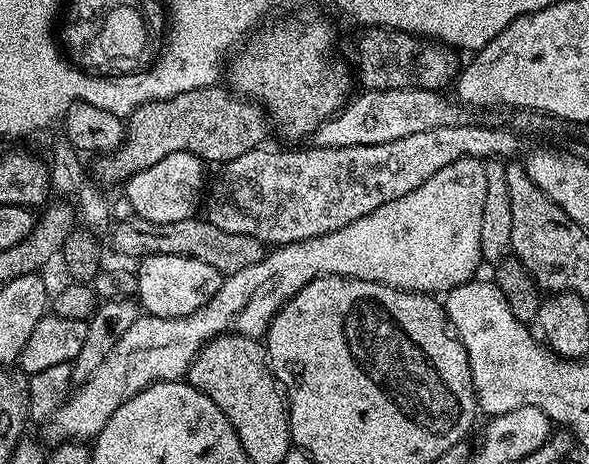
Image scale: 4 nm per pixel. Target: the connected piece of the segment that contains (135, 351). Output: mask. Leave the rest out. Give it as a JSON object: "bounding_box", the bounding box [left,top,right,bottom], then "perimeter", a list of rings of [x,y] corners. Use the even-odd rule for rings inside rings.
{"bounding_box":[49,159,485,441],"perimeter":[[[462,159],[461,161],[453,161],[453,165],[445,165],[445,169],[441,169],[441,173],[433,173],[433,177],[429,177],[429,181],[425,181],[425,185],[417,185],[417,189],[413,189],[413,193],[405,193],[405,197],[397,197],[397,201],[389,201],[385,205],[381,205],[381,209],[373,209],[373,213],[369,213],[365,217],[361,217],[357,221],[353,221],[353,225],[345,225],[345,229],[337,229],[328,235],[321,237],[313,237],[305,241],[297,241],[296,243],[284,243],[276,246],[274,249],[268,250],[261,261],[257,261],[257,265],[249,265],[249,269],[241,269],[241,273],[233,273],[226,276],[221,285],[221,289],[217,289],[217,293],[205,305],[201,305],[201,309],[197,309],[197,313],[189,313],[189,317],[157,317],[156,315],[140,314],[137,321],[133,321],[133,325],[125,333],[125,337],[121,337],[121,341],[117,341],[117,345],[113,345],[113,353],[109,353],[109,357],[105,357],[105,361],[101,361],[101,366],[97,368],[97,373],[93,373],[93,377],[89,377],[85,382],[78,384],[68,395],[67,400],[63,402],[61,407],[57,409],[57,413],[51,416],[49,426],[51,431],[56,435],[59,441],[91,441],[96,435],[101,433],[101,429],[105,429],[105,425],[109,421],[109,417],[113,417],[113,413],[117,413],[117,409],[121,409],[121,405],[125,405],[125,401],[129,401],[133,397],[137,397],[137,393],[141,393],[150,387],[152,383],[173,383],[182,380],[187,374],[189,365],[197,357],[197,353],[209,341],[213,341],[219,335],[244,335],[250,339],[259,339],[266,336],[267,327],[271,323],[271,318],[281,310],[284,303],[288,299],[292,299],[296,293],[305,285],[309,285],[309,281],[319,278],[320,275],[340,275],[346,279],[360,279],[361,281],[373,281],[374,283],[383,283],[387,287],[395,287],[399,291],[421,291],[424,293],[446,293],[451,291],[457,285],[469,283],[476,278],[475,271],[481,264],[483,259],[483,250],[481,249],[481,213],[485,209],[485,169],[483,163],[478,159]]]}

